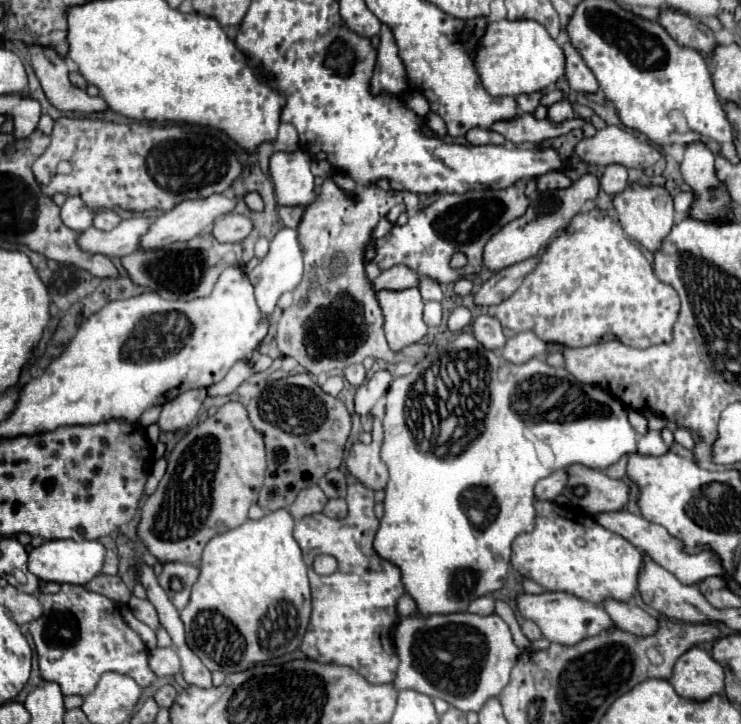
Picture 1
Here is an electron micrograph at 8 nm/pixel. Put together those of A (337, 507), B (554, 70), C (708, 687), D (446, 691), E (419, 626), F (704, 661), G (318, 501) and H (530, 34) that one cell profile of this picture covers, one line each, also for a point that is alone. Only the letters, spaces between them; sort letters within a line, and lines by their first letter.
A
B H
C F
D E
G

